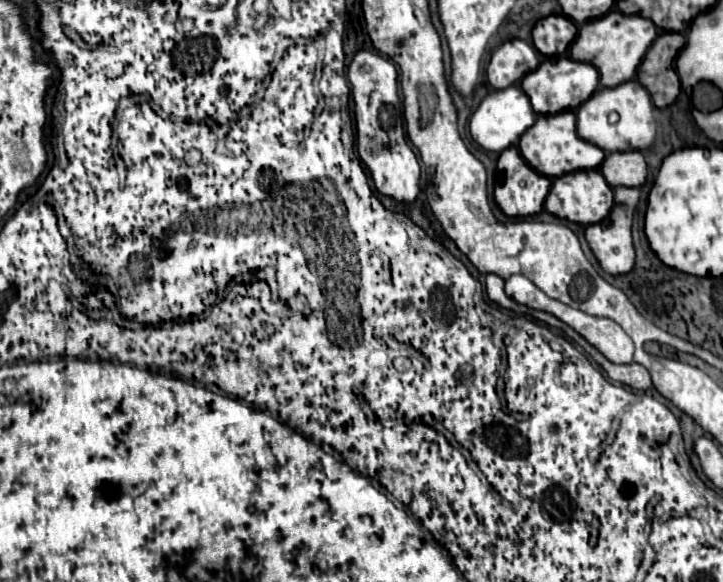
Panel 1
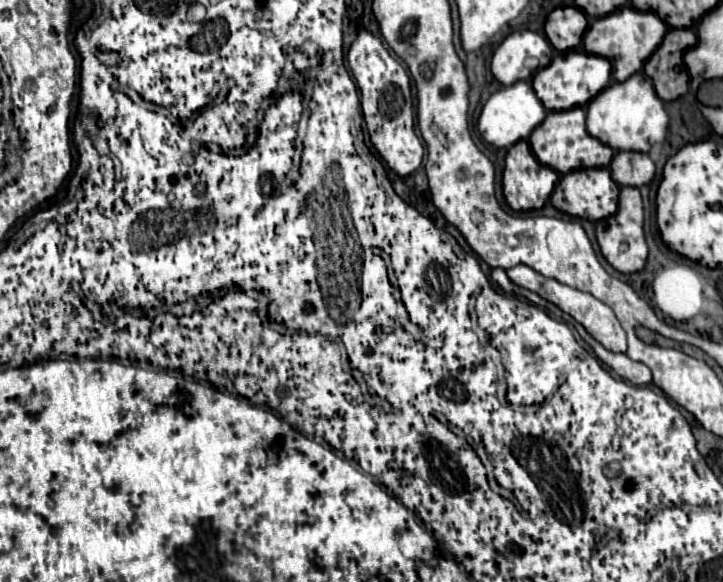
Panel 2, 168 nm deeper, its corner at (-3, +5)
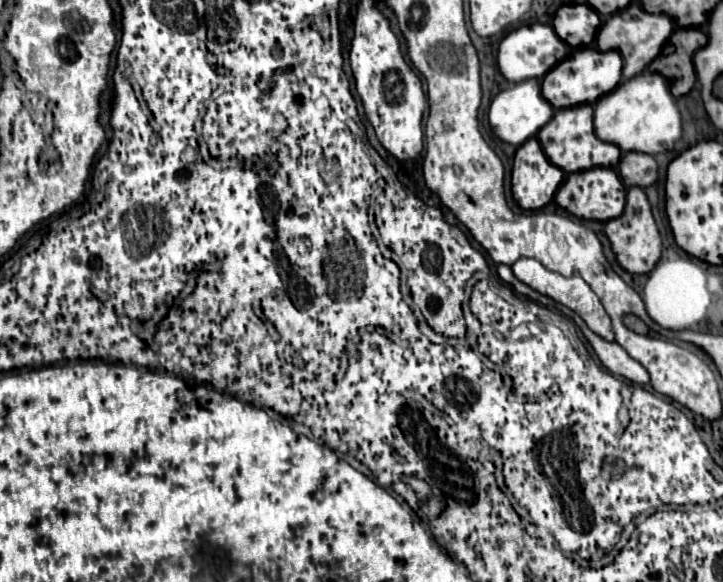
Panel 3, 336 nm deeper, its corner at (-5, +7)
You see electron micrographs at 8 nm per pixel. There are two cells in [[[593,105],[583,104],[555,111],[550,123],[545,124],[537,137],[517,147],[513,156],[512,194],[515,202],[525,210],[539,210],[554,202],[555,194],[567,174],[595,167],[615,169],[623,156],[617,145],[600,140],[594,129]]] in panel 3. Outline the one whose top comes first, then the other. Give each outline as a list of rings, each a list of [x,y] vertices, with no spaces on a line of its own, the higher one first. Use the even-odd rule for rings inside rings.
[[[583,104],[569,108],[559,108],[555,111],[550,123],[545,124],[537,135],[551,164],[564,171],[565,175],[585,171],[595,167],[615,169],[623,156],[622,149],[617,145],[600,140],[594,129],[593,105]]]
[[[537,137],[526,140],[525,144],[517,147],[516,154],[513,156],[512,172],[512,194],[515,202],[525,210],[539,210],[548,207],[548,202],[554,202],[555,194],[563,184],[566,175],[561,168],[551,164],[546,153],[542,151],[542,145]]]

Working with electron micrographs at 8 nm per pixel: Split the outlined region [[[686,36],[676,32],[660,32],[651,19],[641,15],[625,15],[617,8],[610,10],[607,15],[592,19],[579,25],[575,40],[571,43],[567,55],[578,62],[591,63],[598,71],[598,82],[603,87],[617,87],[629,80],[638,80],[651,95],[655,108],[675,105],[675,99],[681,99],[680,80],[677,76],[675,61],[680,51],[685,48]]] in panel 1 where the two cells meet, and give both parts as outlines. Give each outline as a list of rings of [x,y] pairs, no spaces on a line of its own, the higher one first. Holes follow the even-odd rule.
[[[617,8],[607,15],[592,19],[579,25],[575,40],[571,43],[567,55],[578,62],[591,63],[598,71],[598,82],[603,87],[617,87],[625,81],[634,80],[642,59],[660,30],[651,19],[641,15],[625,15]]]
[[[660,32],[652,47],[647,50],[647,54],[642,59],[635,79],[645,86],[651,95],[655,108],[664,108],[675,105],[675,99],[681,99],[680,80],[677,76],[675,61],[680,51],[685,48],[686,36],[676,32]]]

